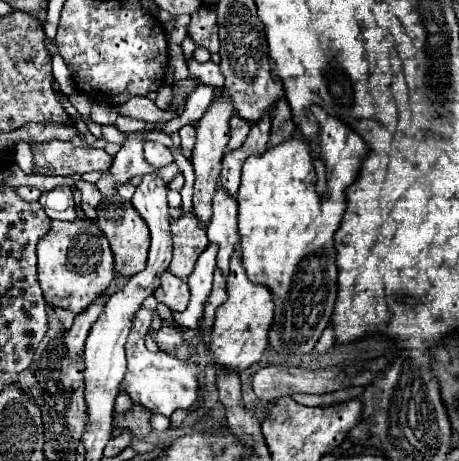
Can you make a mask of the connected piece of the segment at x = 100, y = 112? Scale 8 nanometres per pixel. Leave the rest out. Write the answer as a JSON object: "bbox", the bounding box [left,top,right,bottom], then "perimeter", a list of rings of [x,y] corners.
{"bbox":[91,102,116,127],"perimeter":[[[94,102],[91,108],[91,119],[101,125],[116,127],[116,110],[111,111],[111,106]]]}

